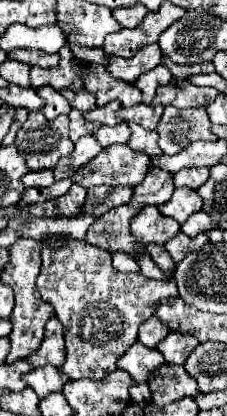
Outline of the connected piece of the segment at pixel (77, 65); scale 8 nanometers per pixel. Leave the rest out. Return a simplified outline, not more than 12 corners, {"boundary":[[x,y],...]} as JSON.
{"boundary":[[60,49],[60,63],[50,69],[32,67],[34,89],[50,85],[80,91],[86,65]]}

